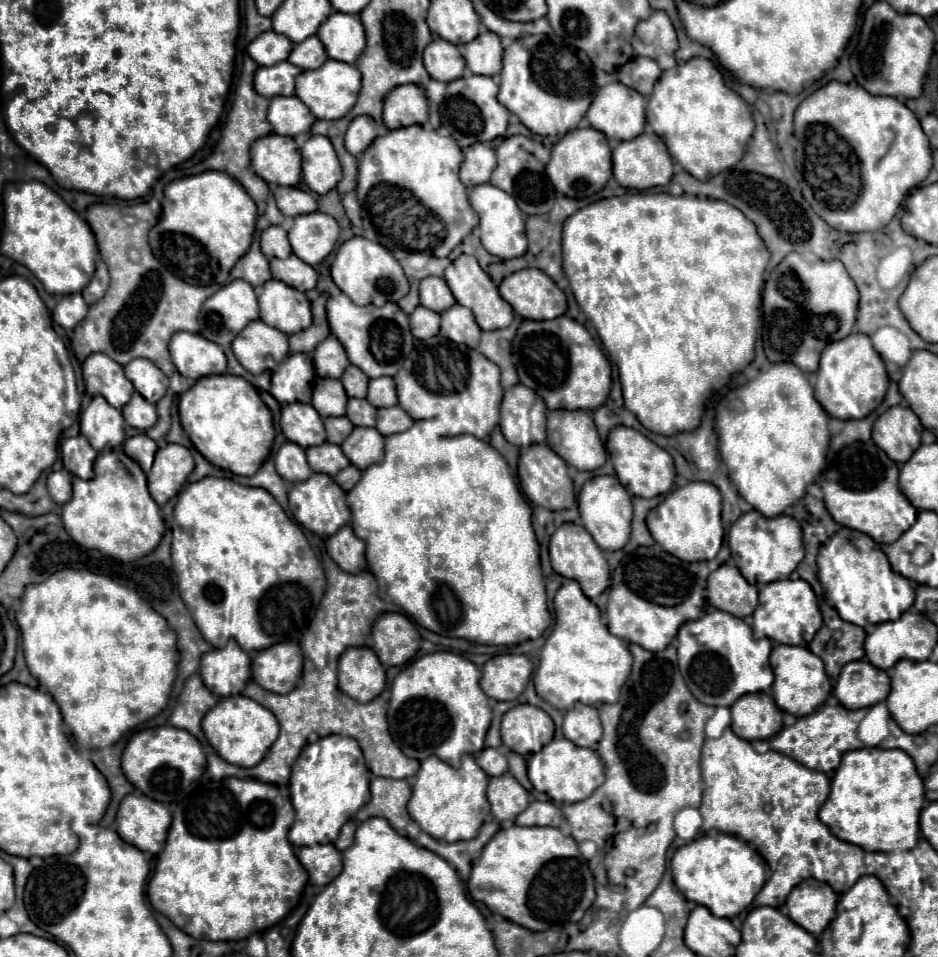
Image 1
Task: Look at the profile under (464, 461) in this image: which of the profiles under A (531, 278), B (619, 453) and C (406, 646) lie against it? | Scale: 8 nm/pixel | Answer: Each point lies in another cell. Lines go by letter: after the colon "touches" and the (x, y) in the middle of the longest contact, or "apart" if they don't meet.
A: apart
B: apart
C: touches (410, 618)

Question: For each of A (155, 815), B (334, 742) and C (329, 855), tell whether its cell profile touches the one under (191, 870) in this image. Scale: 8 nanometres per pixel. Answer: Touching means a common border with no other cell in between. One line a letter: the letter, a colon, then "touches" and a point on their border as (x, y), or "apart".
A: touches (164, 843)
B: touches (292, 823)
C: touches (302, 866)

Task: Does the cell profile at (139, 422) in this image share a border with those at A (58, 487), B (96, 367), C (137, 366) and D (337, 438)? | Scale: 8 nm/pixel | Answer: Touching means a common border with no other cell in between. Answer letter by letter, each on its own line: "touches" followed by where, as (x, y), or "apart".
A: apart
B: touches (129, 400)
C: touches (143, 397)
D: apart

